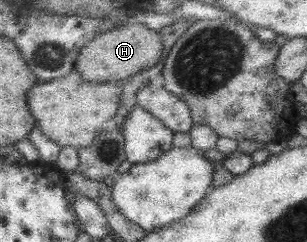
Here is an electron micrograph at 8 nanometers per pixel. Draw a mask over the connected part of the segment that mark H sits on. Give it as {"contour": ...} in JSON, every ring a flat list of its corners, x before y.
{"contour":[[144,24,121,25,105,29,105,32,80,51,75,70,87,80,98,83,119,83,130,76,153,68,163,56,163,40,159,32]]}

